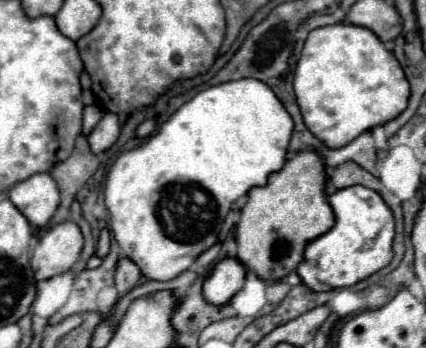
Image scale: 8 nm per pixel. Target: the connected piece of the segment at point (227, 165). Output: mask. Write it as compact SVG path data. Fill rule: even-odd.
M242 78L242 80L236 80L236 82L224 82L224 84L218 84L218 86L212 86L212 88L206 88L202 92L198 92L190 102L186 102L174 116L170 116L164 122L164 126L160 128L158 134L150 136L140 148L120 154L118 160L112 164L112 168L108 172L104 198L106 198L106 208L110 212L112 234L114 234L116 242L120 244L120 248L124 250L124 256L132 258L132 262L136 262L136 266L142 270L142 274L148 276L150 280L172 280L172 278L180 276L184 270L188 270L204 250L208 250L210 246L216 244L218 232L220 232L222 222L224 222L224 218L230 210L230 204L234 204L238 198L246 196L250 188L264 186L264 182L268 182L268 176L282 168L292 128L294 128L294 122L292 122L290 114L284 110L282 102L276 98L276 94L266 84L262 84L258 80ZM180 208L186 208L186 218L184 216L180 218Z

